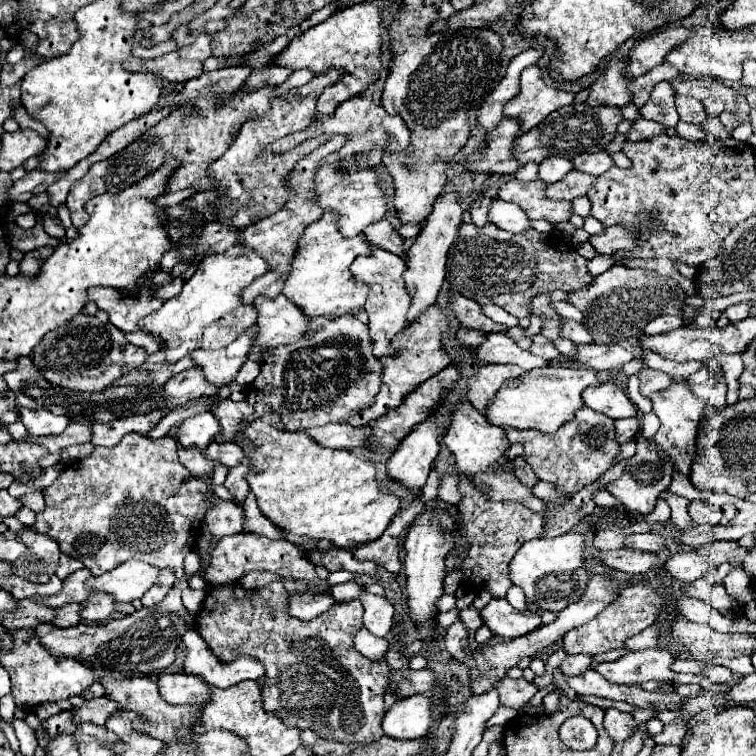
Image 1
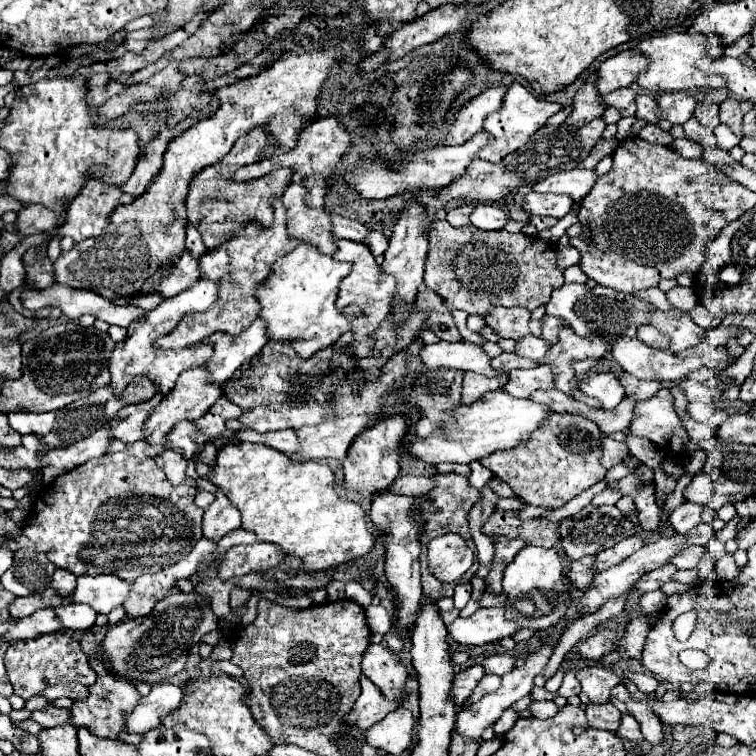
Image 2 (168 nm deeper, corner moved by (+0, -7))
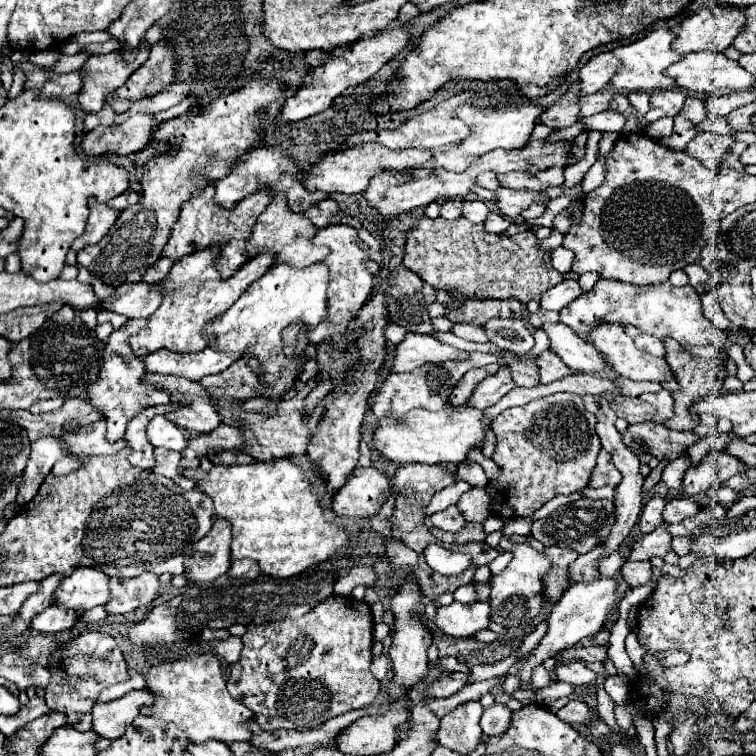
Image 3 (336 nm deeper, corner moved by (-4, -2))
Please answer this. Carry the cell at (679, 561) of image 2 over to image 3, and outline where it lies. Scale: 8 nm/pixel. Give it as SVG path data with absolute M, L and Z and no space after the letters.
M667 524L659 526L657 530L639 536L629 550L629 560L651 560L651 558L663 558L667 552L671 552L671 540L673 536L667 530Z

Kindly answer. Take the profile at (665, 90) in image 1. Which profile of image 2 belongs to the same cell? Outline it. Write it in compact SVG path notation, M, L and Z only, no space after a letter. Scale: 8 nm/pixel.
M637 95L635 101L637 101L637 115L643 117L643 119L647 119L651 125L655 125L659 121L657 111L655 111L657 109L655 99L651 95Z

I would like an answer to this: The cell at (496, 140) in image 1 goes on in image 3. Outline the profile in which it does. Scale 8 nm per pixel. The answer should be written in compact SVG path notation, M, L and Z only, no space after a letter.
M363 144L357 148L327 154L321 162L313 164L309 172L299 174L299 178L303 178L303 186L307 186L307 190L321 190L327 194L335 194L335 192L363 194L371 178L377 176L379 172L409 172L423 166L431 158L433 158L433 152L427 152L427 150L393 150L391 152L379 144Z

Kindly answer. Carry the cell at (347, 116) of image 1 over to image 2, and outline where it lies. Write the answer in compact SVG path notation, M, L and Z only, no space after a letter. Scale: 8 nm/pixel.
M335 117L317 119L311 125L307 125L303 131L299 131L297 145L291 151L275 155L271 159L263 159L263 161L253 163L253 165L245 165L245 167L241 167L241 169L237 169L233 173L231 181L251 181L251 179L259 179L263 175L271 173L273 169L289 167L291 169L291 181L307 187L307 203L309 203L309 207L323 207L325 179L335 173L335 167L341 163L341 153L345 149L349 149L349 147L351 147L351 137Z

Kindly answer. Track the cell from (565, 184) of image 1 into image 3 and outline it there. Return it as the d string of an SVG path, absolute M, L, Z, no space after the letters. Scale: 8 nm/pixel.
M499 188L497 190L497 206L499 206L501 214L515 218L521 214L521 210L527 210L529 206L537 204L537 196L539 196L539 192Z

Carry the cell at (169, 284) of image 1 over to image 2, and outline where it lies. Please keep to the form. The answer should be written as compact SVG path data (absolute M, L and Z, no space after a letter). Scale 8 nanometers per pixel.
M27 283L27 287L23 287L21 291L21 303L25 309L29 311L39 311L43 307L59 307L69 319L79 319L81 315L93 315L97 319L103 319L107 321L109 325L121 325L121 327L129 327L131 321L139 319L141 315L145 315L143 309L135 307L135 305L123 305L123 307L115 307L109 303L109 299L97 295L95 291L87 291L87 289L73 289L73 287L67 287L67 285L61 285L61 283L53 283L51 287L47 289L35 289L31 283Z

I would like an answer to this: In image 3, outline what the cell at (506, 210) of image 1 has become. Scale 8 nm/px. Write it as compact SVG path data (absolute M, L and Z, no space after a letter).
M465 200L463 204L463 216L471 222L485 222L489 214L491 214L491 208L483 200Z

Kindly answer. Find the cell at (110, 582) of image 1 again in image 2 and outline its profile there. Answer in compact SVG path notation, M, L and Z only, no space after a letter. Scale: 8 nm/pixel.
M83 575L77 577L77 587L71 595L73 603L85 603L97 613L109 613L123 605L131 585L115 575Z

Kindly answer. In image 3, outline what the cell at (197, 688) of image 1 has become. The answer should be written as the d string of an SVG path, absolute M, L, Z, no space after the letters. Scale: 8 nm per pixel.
M133 690L125 696L97 704L93 710L93 730L103 738L121 738L123 730L139 716L141 708L151 708L155 694L151 690Z

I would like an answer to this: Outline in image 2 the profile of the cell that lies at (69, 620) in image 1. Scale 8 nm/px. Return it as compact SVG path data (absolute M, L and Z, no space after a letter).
M39 609L29 617L23 617L15 623L15 627L11 627L3 639L5 641L17 641L17 639L31 639L31 637L39 637L45 633L55 633L61 631L61 625L55 617L53 609Z

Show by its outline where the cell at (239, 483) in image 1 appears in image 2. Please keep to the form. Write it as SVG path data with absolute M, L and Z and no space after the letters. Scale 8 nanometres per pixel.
M217 491L215 501L205 509L203 515L203 535L217 543L221 537L225 537L237 527L241 527L239 511L233 507L233 503L229 503L229 499L221 491Z

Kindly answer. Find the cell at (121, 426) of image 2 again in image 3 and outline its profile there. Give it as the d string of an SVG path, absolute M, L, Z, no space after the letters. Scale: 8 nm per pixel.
M99 420L91 424L87 430L79 430L79 434L65 434L61 436L69 446L75 456L87 454L87 456L107 456L107 454L117 454L125 446L125 438L117 442L109 442L105 438L107 432L107 422Z

